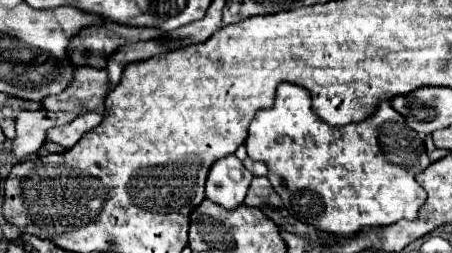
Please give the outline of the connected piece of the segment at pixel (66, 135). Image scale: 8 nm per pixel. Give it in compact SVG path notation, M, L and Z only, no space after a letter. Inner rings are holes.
M87 111L79 117L75 117L71 123L67 125L61 125L61 127L53 127L51 131L47 131L47 141L53 141L53 143L59 143L63 145L65 149L71 149L87 131L95 129L99 123L103 121L103 117L95 111Z

